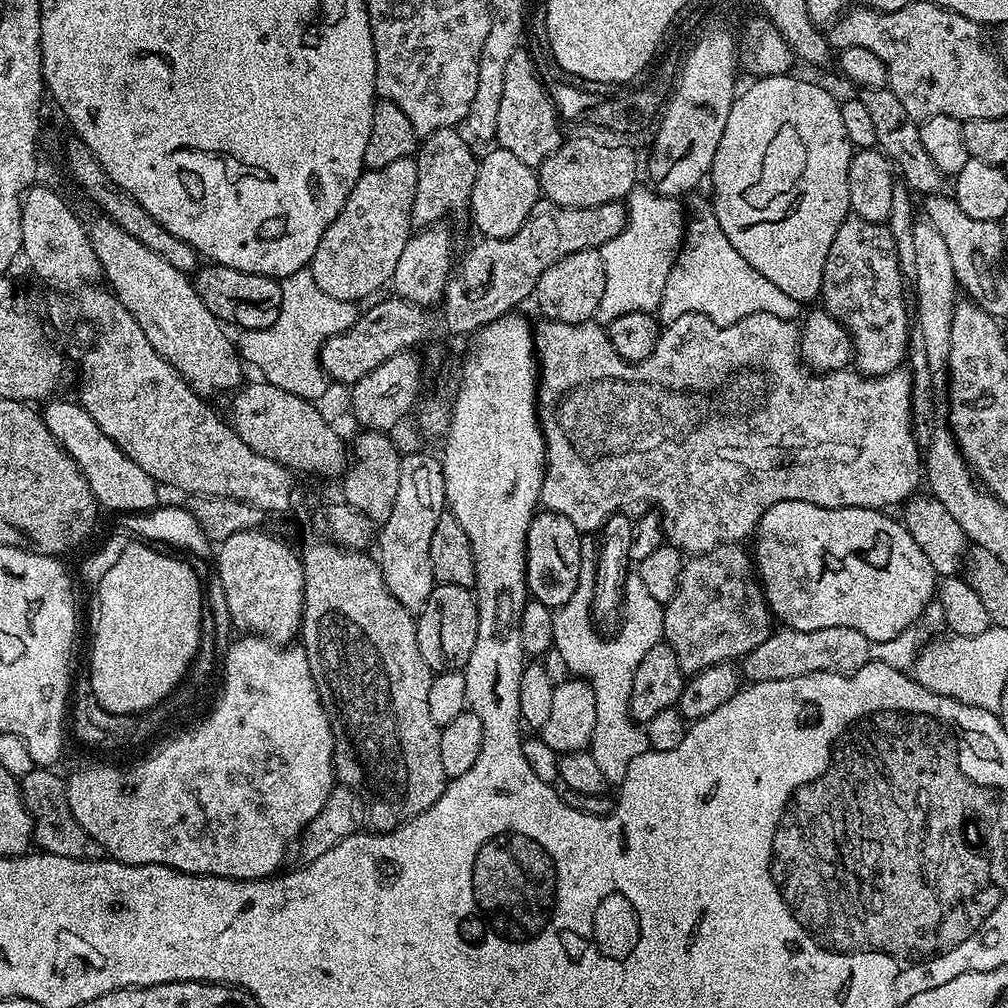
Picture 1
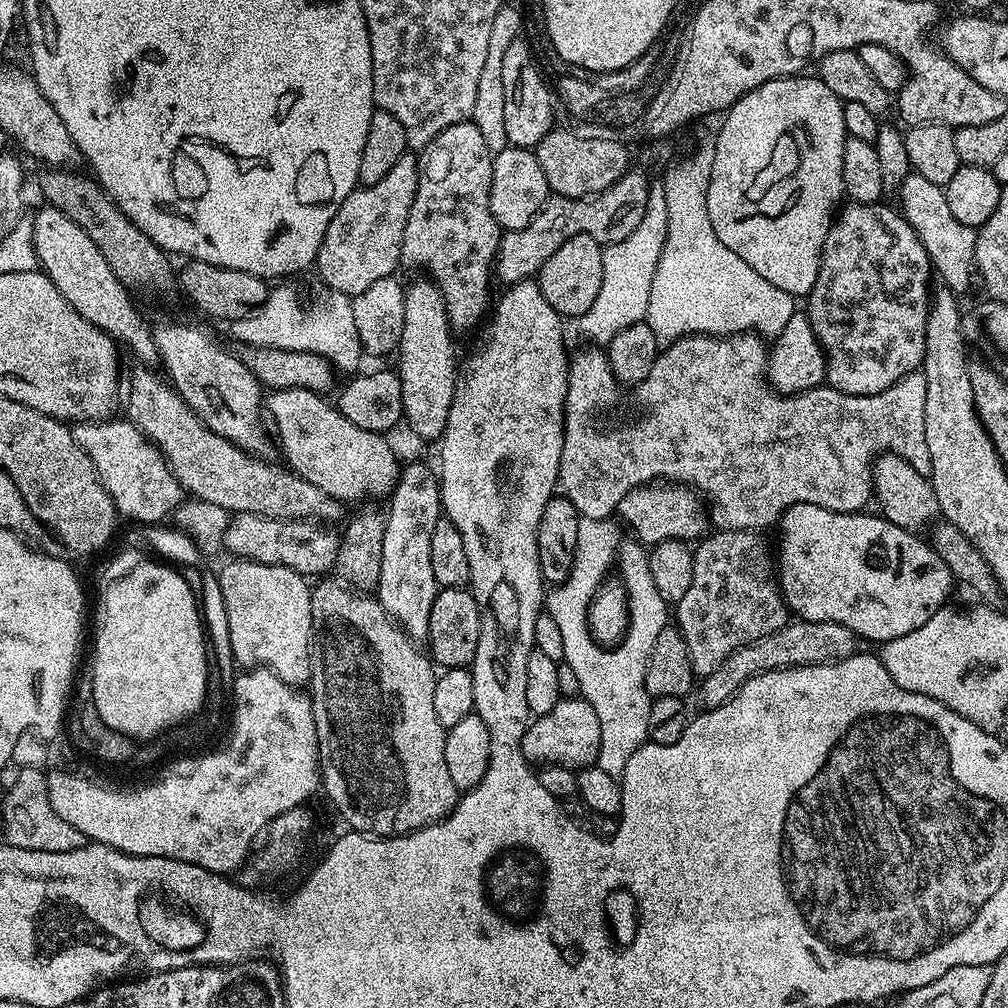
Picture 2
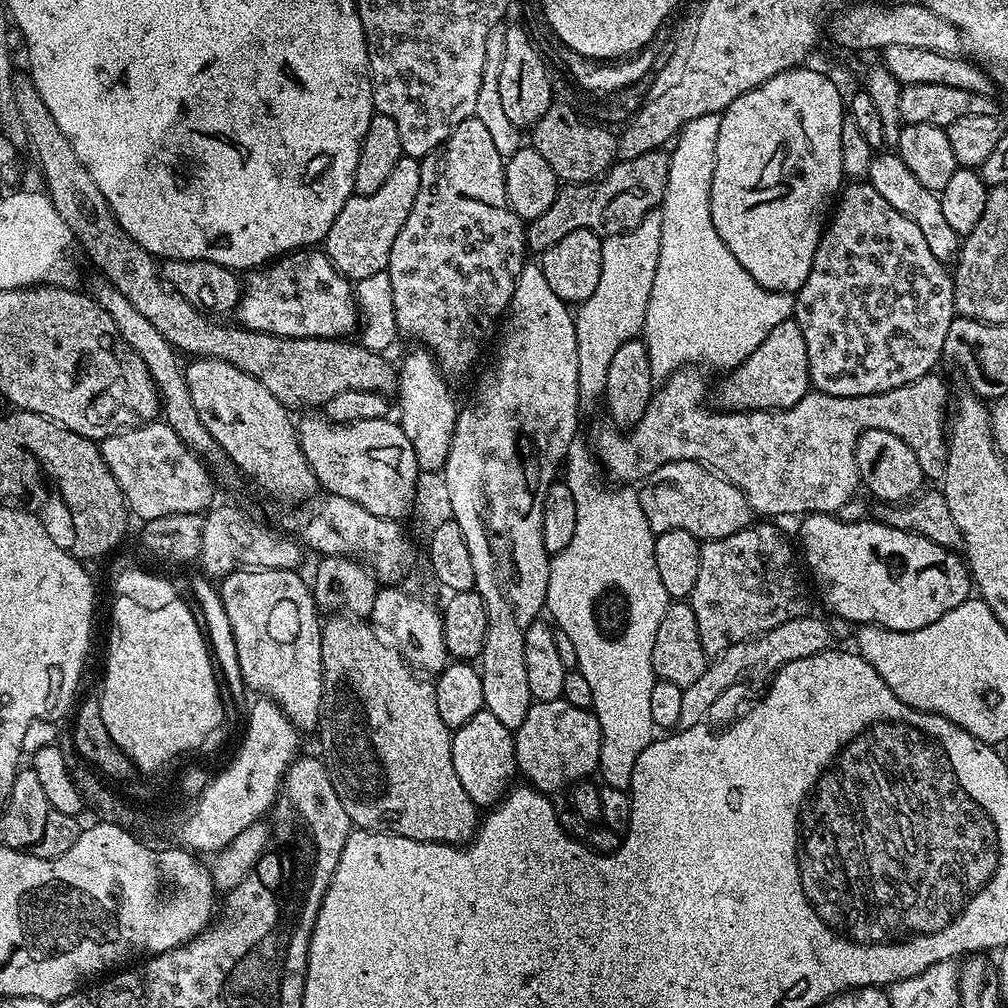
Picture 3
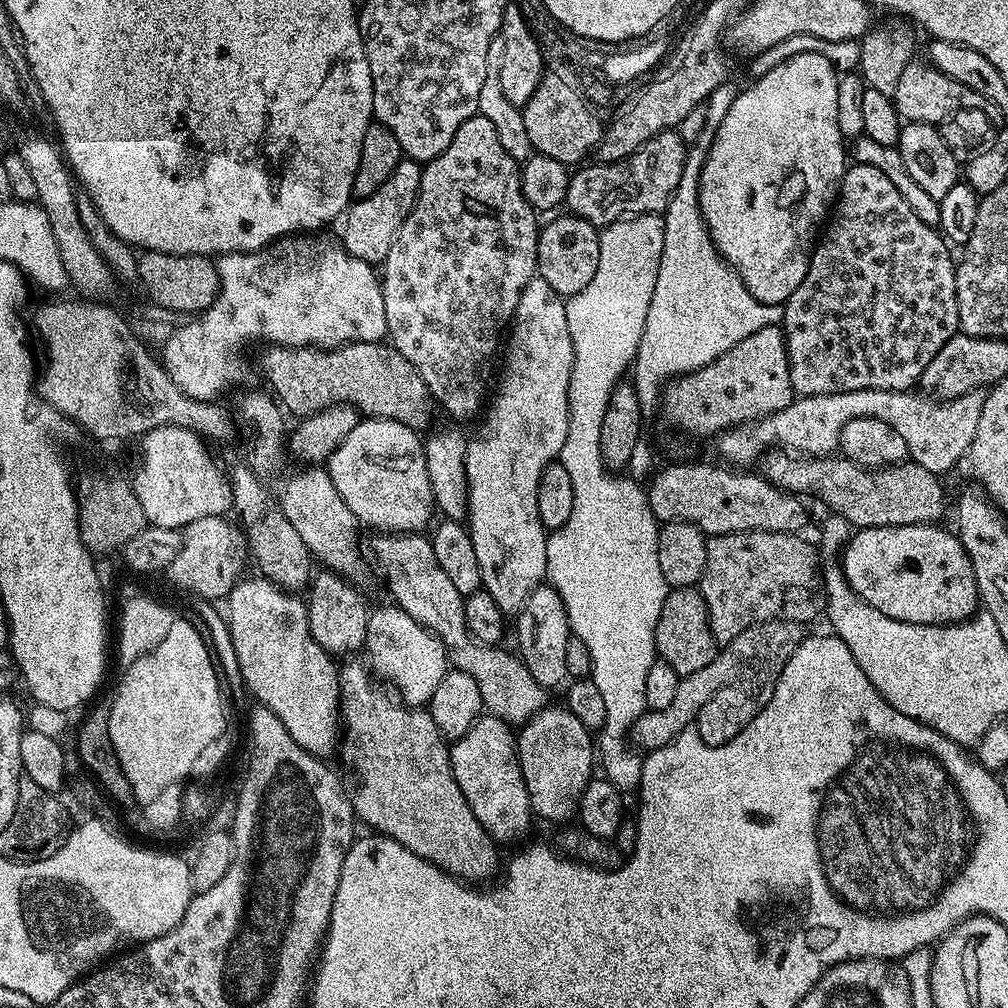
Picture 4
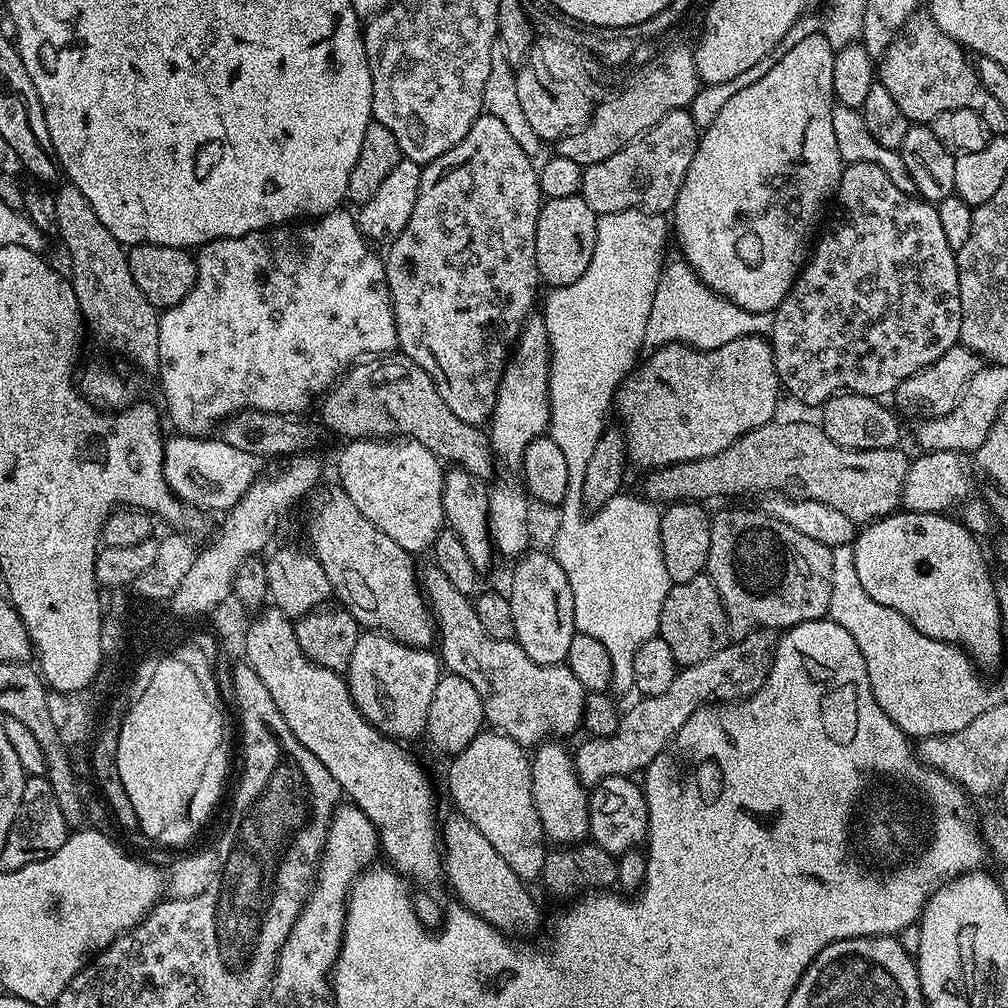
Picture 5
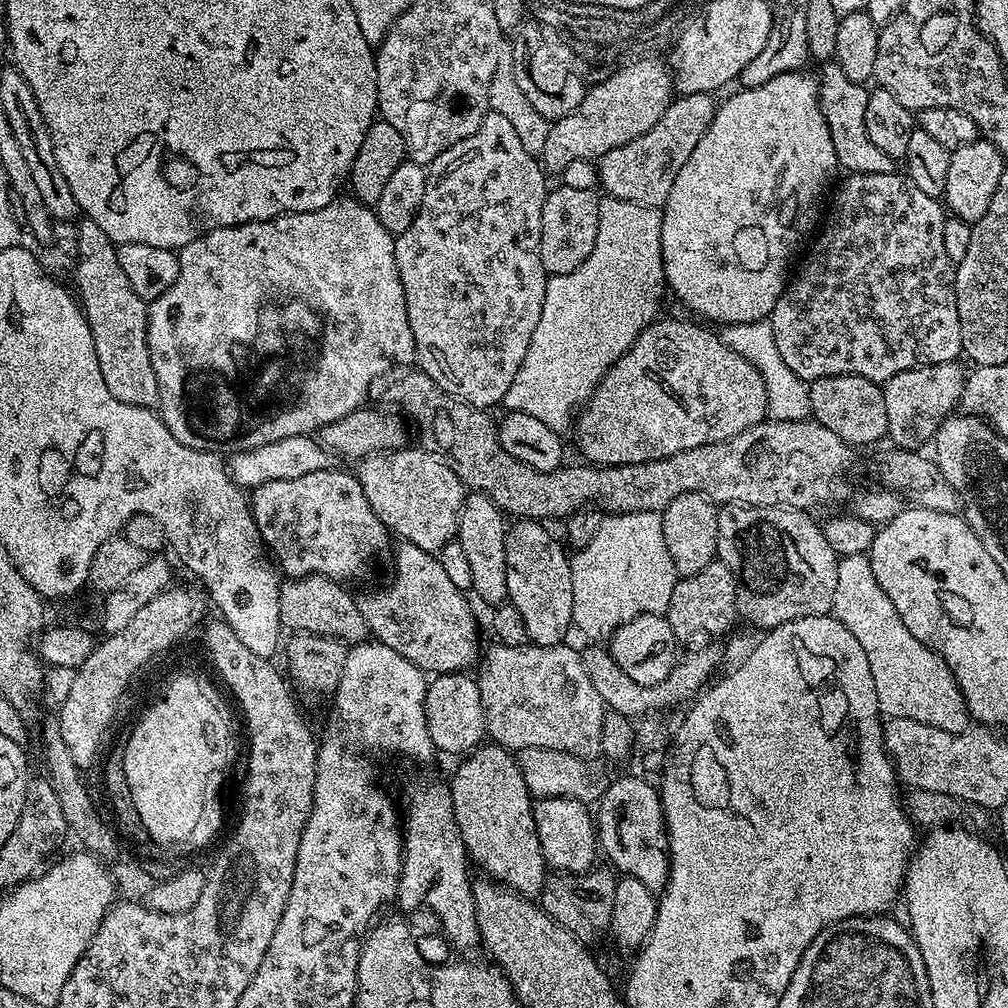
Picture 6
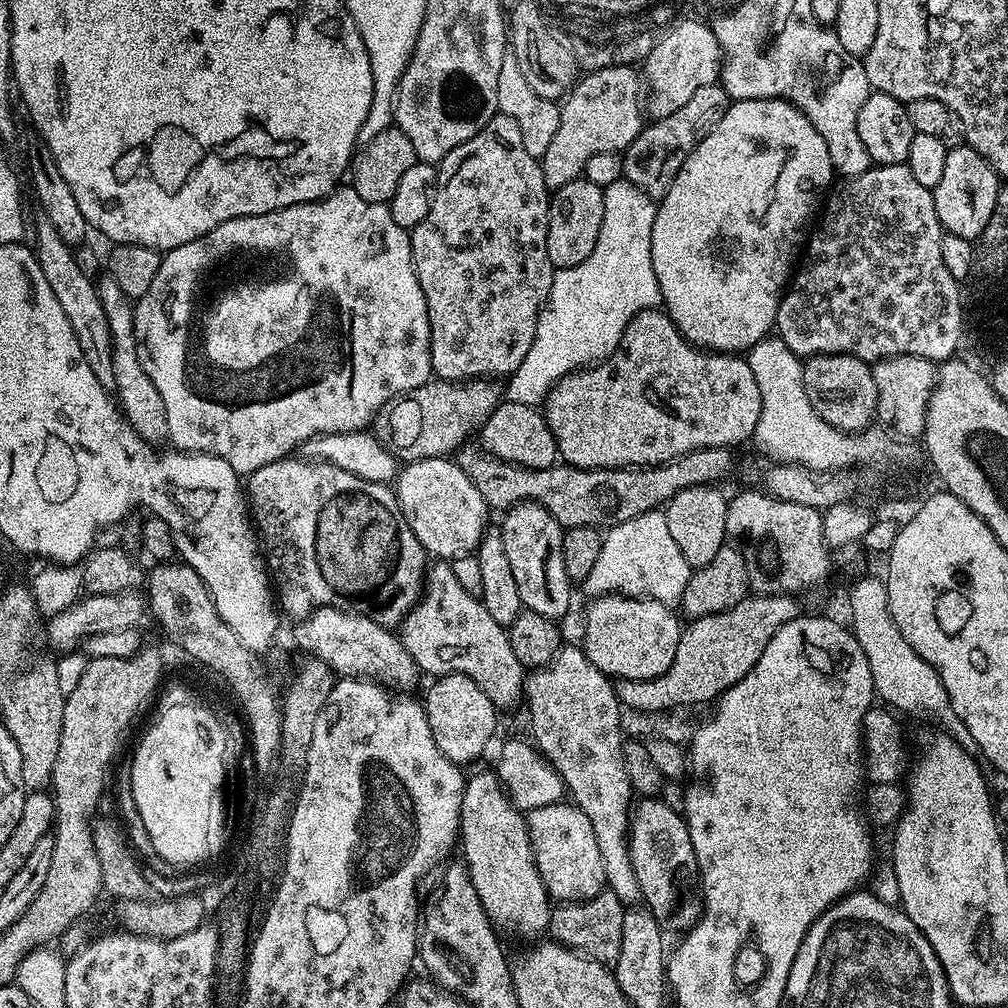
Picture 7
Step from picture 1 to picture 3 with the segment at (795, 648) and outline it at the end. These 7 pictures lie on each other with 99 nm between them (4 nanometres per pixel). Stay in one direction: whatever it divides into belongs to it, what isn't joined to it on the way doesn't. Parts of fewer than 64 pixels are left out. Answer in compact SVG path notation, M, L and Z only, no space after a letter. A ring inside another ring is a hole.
M805 614L790 622L782 622L782 626L774 626L774 630L762 632L759 636L738 642L726 649L721 656L709 663L708 669L694 682L694 686L684 689L682 694L682 716L679 727L689 728L695 724L703 724L709 718L708 711L723 698L736 684L739 676L747 674L751 668L772 668L779 670L784 665L798 658L810 658L814 654L825 651L828 644L828 628L813 614Z

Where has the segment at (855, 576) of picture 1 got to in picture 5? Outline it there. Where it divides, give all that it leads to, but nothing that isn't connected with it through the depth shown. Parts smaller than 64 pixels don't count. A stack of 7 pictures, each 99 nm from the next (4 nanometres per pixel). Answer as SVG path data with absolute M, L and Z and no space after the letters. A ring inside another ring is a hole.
M897 510L891 516L884 516L880 520L873 520L867 526L859 529L858 535L852 544L854 550L854 570L858 570L858 579L862 582L862 587L866 589L866 594L874 598L874 602L882 602L882 606L890 606L890 610L898 610L914 630L926 634L926 638L941 640L947 644L956 644L963 648L969 657L977 665L985 664L986 667L992 668L1000 660L1000 655L1004 652L1005 637L1000 635L1000 603L996 597L998 584L992 581L992 576L988 573L988 564L984 561L984 552L980 549L981 541L973 536L959 519L951 515L941 514L938 512L910 512L907 510Z

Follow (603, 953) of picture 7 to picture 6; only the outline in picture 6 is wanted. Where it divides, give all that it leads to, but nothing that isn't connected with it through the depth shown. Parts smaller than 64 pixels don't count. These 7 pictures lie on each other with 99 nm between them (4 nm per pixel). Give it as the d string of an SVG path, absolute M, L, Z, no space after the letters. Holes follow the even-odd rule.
M593 867L587 872L562 872L545 875L544 889L538 897L538 903L544 913L558 926L570 930L580 940L591 942L599 938L603 932L611 929L611 915L614 914L614 894L617 873L611 867Z

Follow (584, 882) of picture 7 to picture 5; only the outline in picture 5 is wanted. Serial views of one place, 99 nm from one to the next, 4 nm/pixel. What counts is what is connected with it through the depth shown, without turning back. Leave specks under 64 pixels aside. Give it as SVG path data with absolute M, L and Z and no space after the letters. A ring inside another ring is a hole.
M545 742L531 753L532 762L532 797L538 810L538 818L542 822L542 830L549 841L557 840L560 846L575 846L587 841L590 836L590 810L588 809L589 789L576 776L576 768L572 764L573 753L567 752L560 742Z

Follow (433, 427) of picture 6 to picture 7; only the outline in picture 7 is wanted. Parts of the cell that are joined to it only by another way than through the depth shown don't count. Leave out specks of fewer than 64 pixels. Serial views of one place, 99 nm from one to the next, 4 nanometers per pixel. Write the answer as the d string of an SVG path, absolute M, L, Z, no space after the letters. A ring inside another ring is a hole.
M468 442L455 453L454 459L459 468L464 471L466 478L478 486L478 494L487 502L489 509L507 510L515 504L525 504L533 500L541 504L552 517L560 523L561 529L570 528L599 528L607 530L615 524L630 522L630 518L638 518L647 512L657 511L661 506L667 505L682 490L699 484L715 485L716 480L724 480L728 475L733 475L734 460L732 464L731 448L699 448L687 452L677 460L669 460L666 464L650 464L643 468L573 468L571 464L557 462L550 468L527 468L500 460L496 456L485 454L475 443Z

